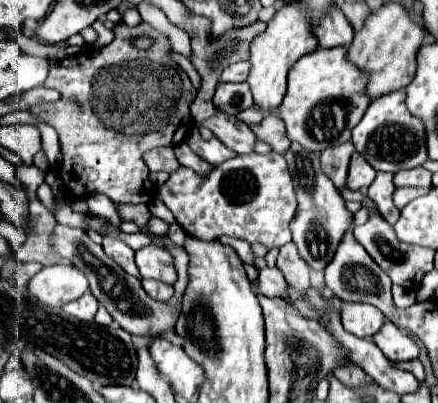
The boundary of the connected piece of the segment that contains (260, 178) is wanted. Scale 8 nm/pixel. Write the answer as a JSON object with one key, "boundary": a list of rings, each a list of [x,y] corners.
{"boundary":[[[247,154],[247,156],[235,156],[231,160],[225,160],[223,164],[215,166],[209,174],[197,174],[189,168],[179,168],[171,174],[171,178],[159,188],[159,198],[165,202],[165,206],[173,212],[175,220],[181,224],[181,228],[199,240],[219,240],[221,236],[239,238],[249,244],[259,242],[263,246],[281,248],[283,244],[291,242],[291,230],[289,222],[297,210],[297,198],[293,190],[293,180],[287,170],[287,162],[281,154]]]}

